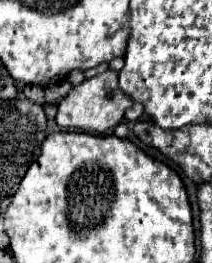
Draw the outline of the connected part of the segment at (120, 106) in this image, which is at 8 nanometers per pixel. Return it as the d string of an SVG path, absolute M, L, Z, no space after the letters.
M106 70L104 74L88 78L68 92L68 96L58 104L56 122L62 130L84 130L84 132L102 134L118 126L120 120L124 118L124 112L130 106L132 106L130 96L126 96L118 86L118 74L112 70Z

